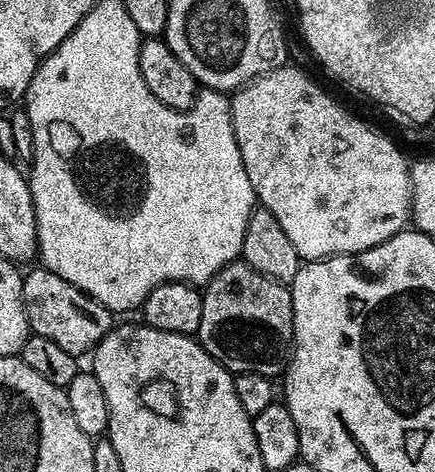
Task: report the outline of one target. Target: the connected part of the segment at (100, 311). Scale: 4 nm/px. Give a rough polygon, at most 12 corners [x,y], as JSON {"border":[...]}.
{"border":[[25,271],[31,331],[89,355],[115,315],[56,272]]}

